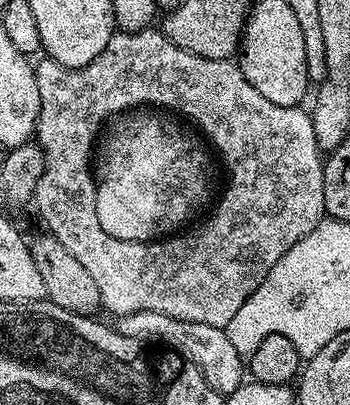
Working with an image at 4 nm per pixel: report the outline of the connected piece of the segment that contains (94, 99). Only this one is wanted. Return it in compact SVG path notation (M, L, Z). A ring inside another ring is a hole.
M160 29L146 31L117 30L110 37L106 49L102 49L102 53L98 53L98 57L94 57L94 61L90 61L90 65L85 67L64 67L58 61L47 57L41 58L41 60L41 63L37 62L34 67L36 80L38 81L38 101L40 102L40 116L36 122L34 139L44 149L44 168L42 169L42 177L36 186L34 204L36 203L37 213L44 218L44 223L48 226L45 228L51 235L58 237L58 241L62 241L62 245L66 245L68 252L82 264L82 269L86 269L86 273L90 273L90 277L94 277L94 285L98 285L103 310L105 312L108 310L112 317L153 311L154 313L166 313L166 317L174 317L178 321L190 321L191 323L227 328L230 317L234 317L234 313L238 313L238 309L242 309L242 305L246 305L246 297L250 297L250 293L254 293L254 289L258 289L258 285L262 285L266 273L270 273L270 269L274 269L274 265L278 265L278 257L282 257L282 253L286 253L286 249L290 249L290 245L302 241L302 237L306 237L306 233L310 233L310 229L317 227L321 219L325 218L326 212L322 201L324 159L322 158L318 141L314 137L311 114L300 105L294 107L274 105L274 101L268 100L267 97L262 97L262 93L258 93L258 89L254 89L254 85L250 85L250 81L246 81L239 62L232 59L198 57L194 53L174 45L174 41L167 39L163 30ZM141 105L147 105L152 109L163 109L168 113L175 113L177 116L187 120L189 124L195 125L199 134L211 144L214 151L214 146L216 146L217 152L215 151L215 154L218 159L218 154L220 154L220 159L224 162L224 167L228 170L229 175L228 188L225 189L224 196L217 201L216 208L213 209L212 216L209 219L202 220L197 227L189 226L171 237L164 237L159 241L146 243L110 237L110 233L106 233L106 229L102 229L102 224L98 221L98 209L96 208L96 184L93 172L90 170L90 160L94 155L94 144L97 142L105 124L113 117L129 109L139 108Z

